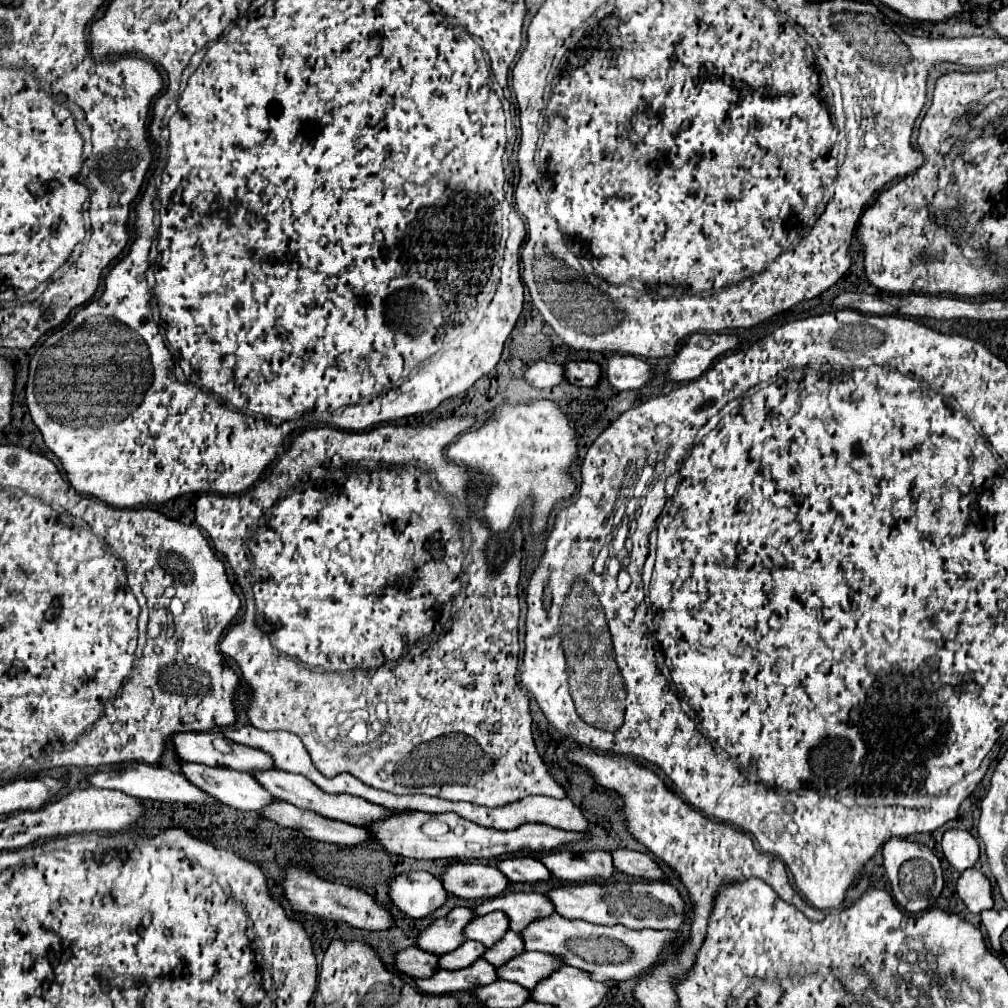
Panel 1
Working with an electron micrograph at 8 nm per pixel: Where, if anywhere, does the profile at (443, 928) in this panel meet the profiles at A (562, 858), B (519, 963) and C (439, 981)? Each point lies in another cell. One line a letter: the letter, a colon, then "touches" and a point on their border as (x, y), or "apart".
A: apart
B: apart
C: apart

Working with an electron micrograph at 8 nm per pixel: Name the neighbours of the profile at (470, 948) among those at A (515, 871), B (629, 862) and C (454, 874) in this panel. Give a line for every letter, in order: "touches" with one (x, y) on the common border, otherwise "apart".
A: apart
B: apart
C: apart

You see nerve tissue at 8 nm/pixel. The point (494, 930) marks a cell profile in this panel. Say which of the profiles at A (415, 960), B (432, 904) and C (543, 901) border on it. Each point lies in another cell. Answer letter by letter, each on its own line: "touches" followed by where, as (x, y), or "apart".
A: apart
B: apart
C: touches (501, 911)

